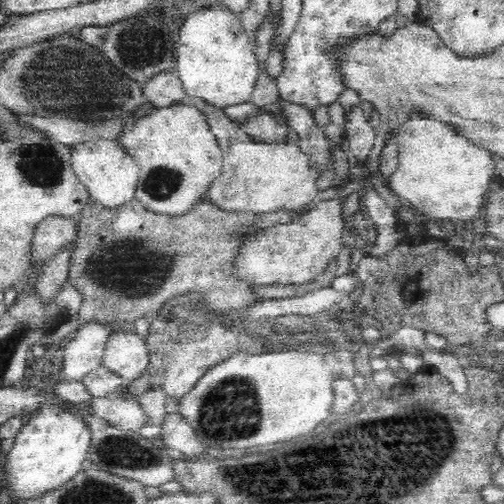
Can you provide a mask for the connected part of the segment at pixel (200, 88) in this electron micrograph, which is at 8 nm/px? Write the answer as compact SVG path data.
M206 8L191 14L179 28L175 41L175 71L185 96L204 100L210 106L226 108L250 102L261 70L252 57L249 36L238 15L224 8Z

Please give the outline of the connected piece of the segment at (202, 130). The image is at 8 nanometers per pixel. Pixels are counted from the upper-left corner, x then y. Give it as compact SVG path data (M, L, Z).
M175 103L169 107L158 107L152 114L136 120L121 139L139 166L133 200L148 211L172 216L192 212L208 193L211 182L222 173L223 158L215 136L210 132L206 116L192 105Z

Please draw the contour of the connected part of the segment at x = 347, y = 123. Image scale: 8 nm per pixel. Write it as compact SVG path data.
M359 103L345 111L344 118L343 126L350 150L361 161L366 160L375 139L375 131L369 123L369 117L364 114Z

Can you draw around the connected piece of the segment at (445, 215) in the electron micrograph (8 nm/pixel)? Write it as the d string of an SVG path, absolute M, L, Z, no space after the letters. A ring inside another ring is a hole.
M418 116L398 127L397 165L382 184L423 217L459 228L481 212L493 171L494 158L487 148L474 146L450 124Z

